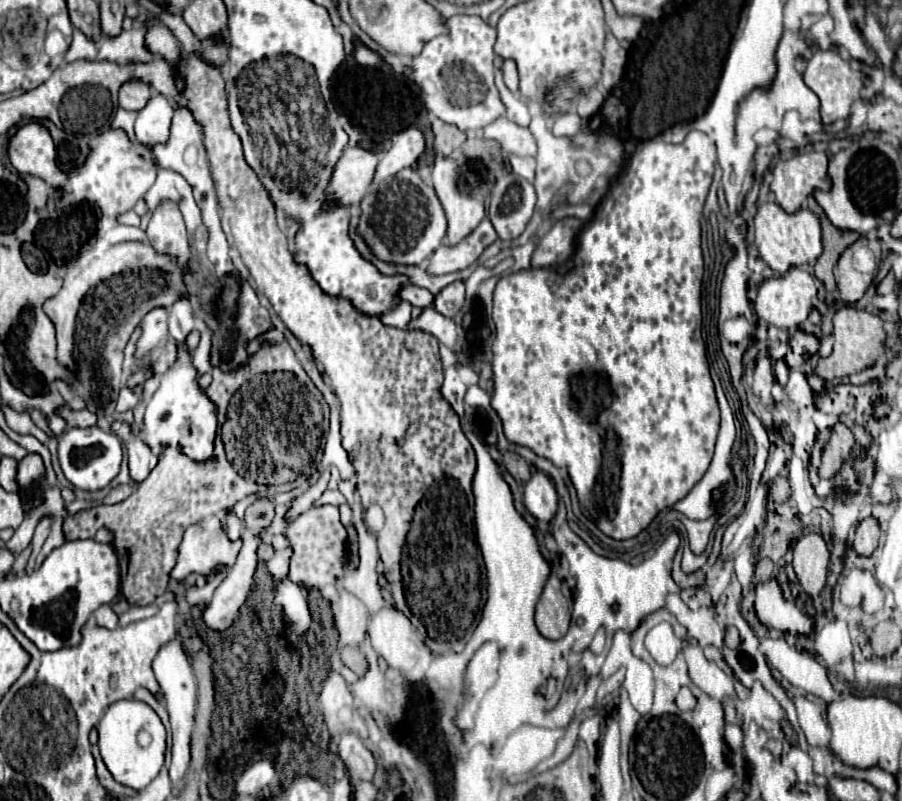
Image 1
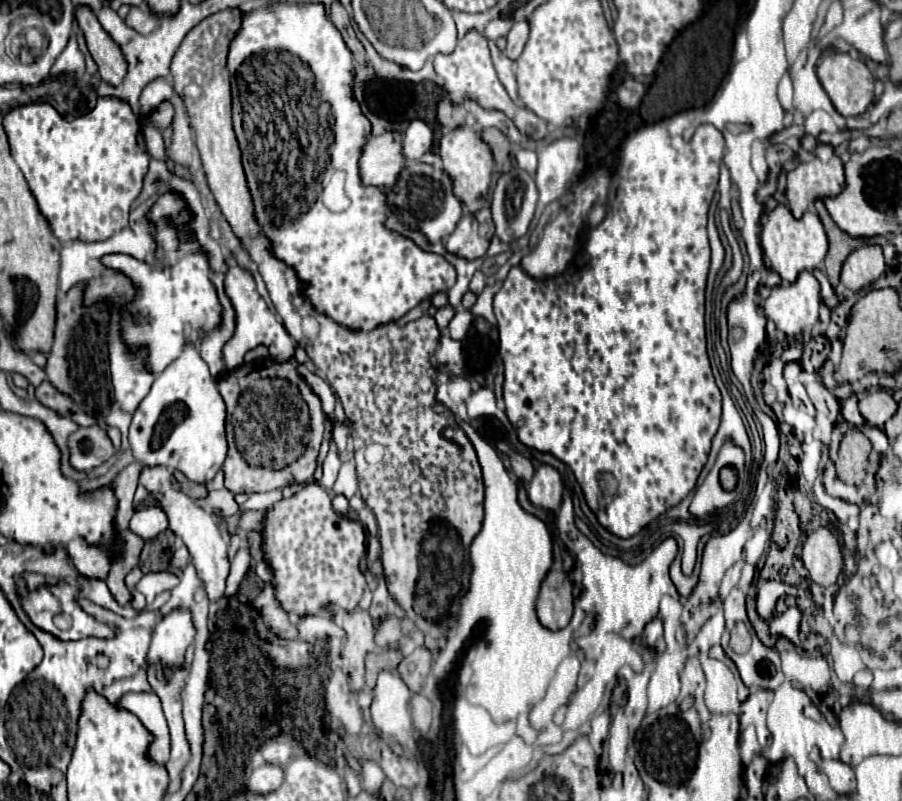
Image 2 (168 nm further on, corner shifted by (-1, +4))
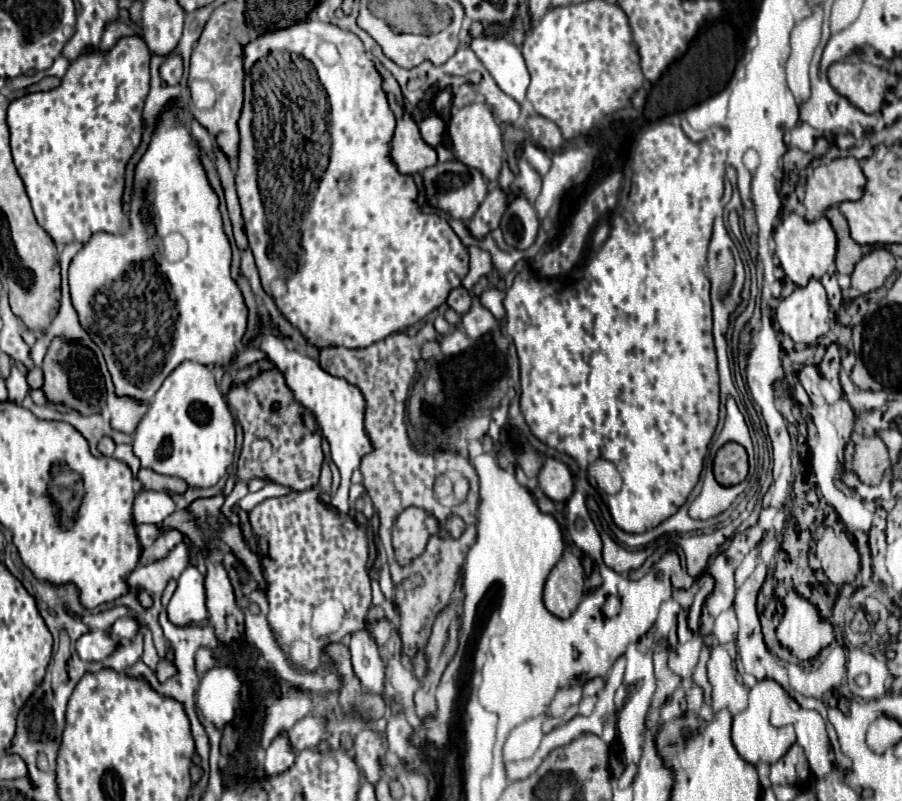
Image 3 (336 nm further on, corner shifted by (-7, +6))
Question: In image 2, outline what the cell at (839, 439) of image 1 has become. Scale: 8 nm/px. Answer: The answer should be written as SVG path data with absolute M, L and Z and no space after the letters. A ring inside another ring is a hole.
M850 428L838 448L838 458L834 462L838 478L846 484L860 486L866 474L868 466L868 452L870 452L870 440L856 428Z

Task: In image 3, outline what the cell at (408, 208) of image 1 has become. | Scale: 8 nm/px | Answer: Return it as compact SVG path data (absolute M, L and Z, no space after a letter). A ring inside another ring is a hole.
M460 160L442 162L432 168L426 168L422 172L422 178L424 178L424 186L426 186L428 204L434 208L440 208L444 212L450 212L450 216L454 216L454 218L470 220L488 192L488 180L484 180L482 172L478 172L476 168L468 168Z

